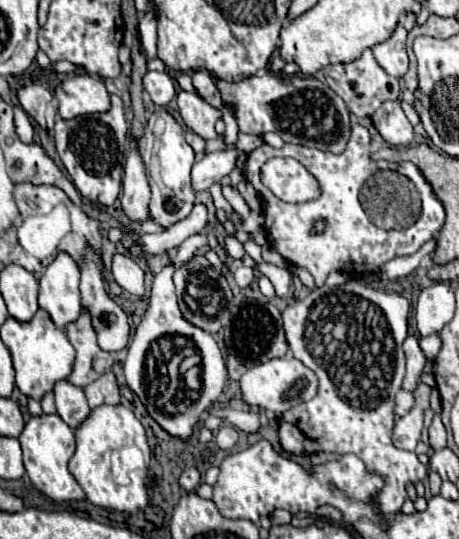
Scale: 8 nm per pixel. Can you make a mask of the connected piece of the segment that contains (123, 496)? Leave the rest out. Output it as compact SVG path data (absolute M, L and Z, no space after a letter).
M101 404L75 428L75 454L69 460L69 472L83 488L87 500L101 508L119 512L137 512L149 504L147 498L147 468L151 450L147 434L135 414L123 404Z

